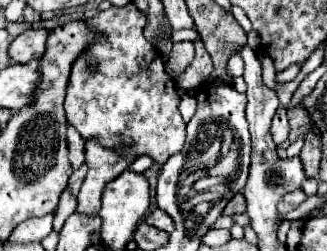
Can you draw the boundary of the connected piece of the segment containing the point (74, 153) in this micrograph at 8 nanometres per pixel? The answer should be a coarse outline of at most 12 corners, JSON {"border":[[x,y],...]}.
{"border":[[70,126],[66,132],[70,164],[84,162],[84,138]]}

